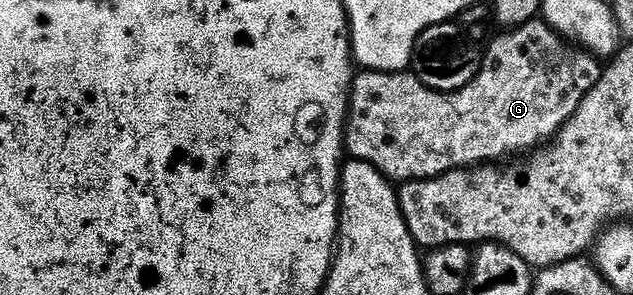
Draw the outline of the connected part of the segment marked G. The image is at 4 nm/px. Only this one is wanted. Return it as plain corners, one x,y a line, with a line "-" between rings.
542,20
526,22
503,32
500,38
493,39
491,47
484,54
482,51
479,71
475,74
473,81
465,84
465,88
461,88
454,94
446,94
440,90
431,90
425,84
421,84
421,80
410,72
373,70
356,73
349,87
343,144
346,153
352,159
368,162
373,168
377,168
384,178
394,180
399,184
414,182
420,178
435,178
439,174
448,174
450,170
462,170
464,168
475,168
480,164
491,164
494,158
503,158
506,154
519,154
522,150
532,149
531,151
534,151
536,148
550,143
555,135
558,134
559,129
571,119
573,112
577,112
581,100
595,87
600,73
600,63
592,55
588,54
585,50
572,49
546,22

